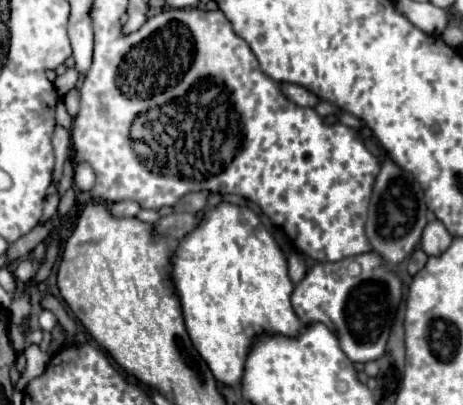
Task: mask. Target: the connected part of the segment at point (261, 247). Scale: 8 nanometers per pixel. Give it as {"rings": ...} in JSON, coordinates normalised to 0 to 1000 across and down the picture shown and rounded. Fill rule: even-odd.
{"rings":[[[473,499],[460,514],[443,514],[434,548],[387,593],[382,617],[369,627],[369,701],[387,731],[400,810],[417,854],[482,948],[516,948],[525,874],[533,874],[533,844],[542,844],[551,815],[611,815],[611,825],[650,820],[654,800],[629,756],[633,696],[620,677],[620,637],[538,509]]]}

